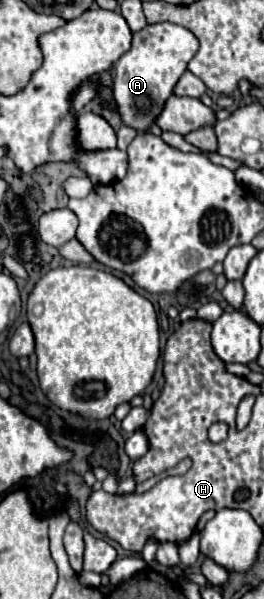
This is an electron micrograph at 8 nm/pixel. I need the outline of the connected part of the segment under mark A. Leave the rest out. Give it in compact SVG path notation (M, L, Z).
M171 22L147 24L143 30L133 34L131 50L123 54L113 66L113 100L123 124L135 128L137 132L143 132L153 124L165 100L171 96L173 86L187 70L187 64L195 56L197 48L199 42L187 28Z

